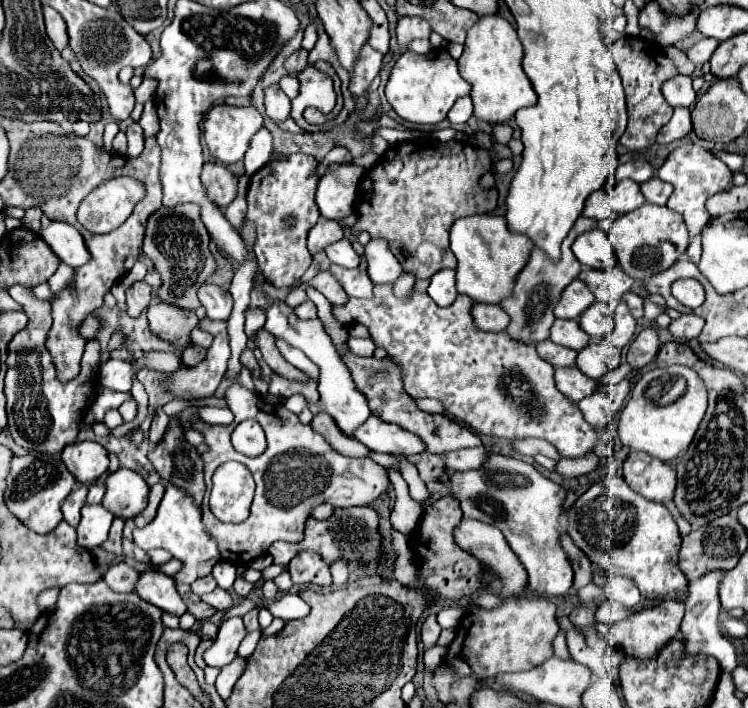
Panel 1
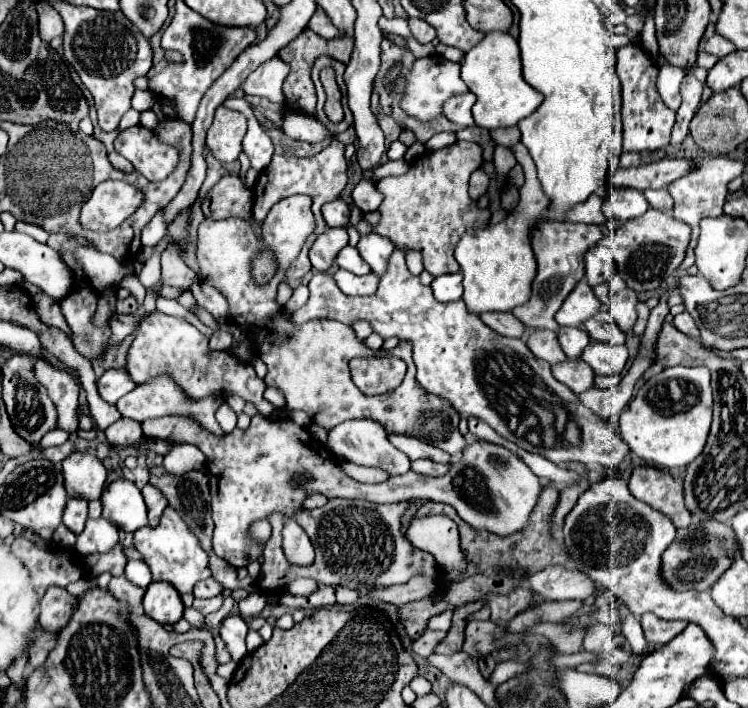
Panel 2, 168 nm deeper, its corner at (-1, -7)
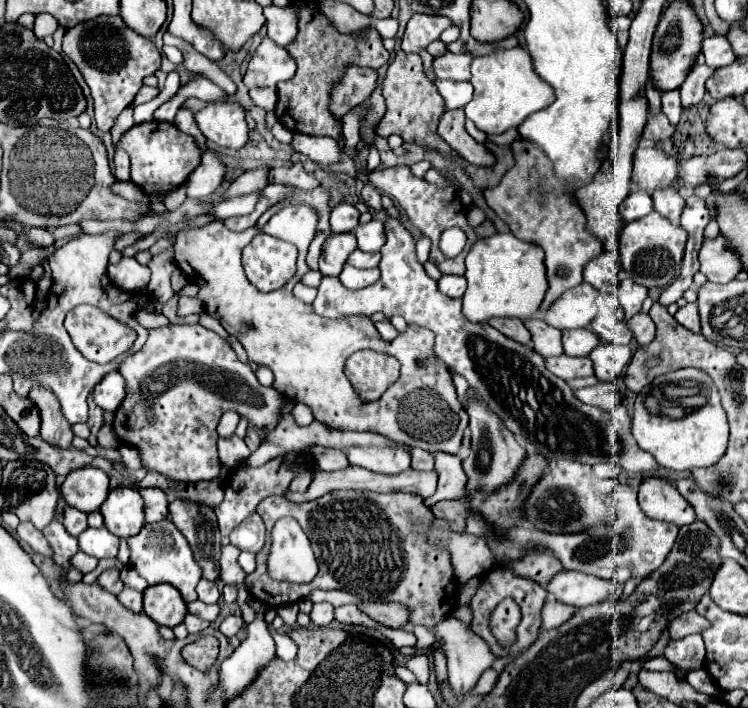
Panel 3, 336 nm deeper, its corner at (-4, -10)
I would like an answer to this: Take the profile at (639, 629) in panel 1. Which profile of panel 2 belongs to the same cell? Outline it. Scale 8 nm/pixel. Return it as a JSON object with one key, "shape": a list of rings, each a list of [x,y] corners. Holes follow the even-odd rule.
{"shape":[[[645,614],[645,616],[641,616],[641,626],[643,626],[647,640],[665,644],[671,638],[675,638],[681,630],[685,630],[687,622],[685,620],[663,620],[653,614]]]}

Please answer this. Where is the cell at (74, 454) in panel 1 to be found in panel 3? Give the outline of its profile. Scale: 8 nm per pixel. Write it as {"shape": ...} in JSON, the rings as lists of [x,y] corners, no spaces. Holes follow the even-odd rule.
{"shape":[[[92,465],[80,467],[66,475],[60,485],[60,493],[70,507],[84,513],[96,511],[108,497],[108,475]]]}

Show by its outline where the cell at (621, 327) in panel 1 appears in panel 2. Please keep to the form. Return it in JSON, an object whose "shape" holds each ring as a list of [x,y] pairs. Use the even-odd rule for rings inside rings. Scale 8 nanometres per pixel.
{"shape":[[[623,288],[619,292],[609,294],[605,304],[609,306],[609,310],[611,310],[615,322],[621,326],[621,330],[623,332],[631,330],[631,326],[635,324],[635,318],[637,318],[637,312],[635,312],[637,292],[633,292],[631,288]]]}

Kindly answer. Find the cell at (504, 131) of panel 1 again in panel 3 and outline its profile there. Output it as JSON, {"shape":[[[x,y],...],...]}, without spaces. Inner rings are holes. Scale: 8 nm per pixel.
{"shape":[[[526,139],[512,143],[514,167],[506,171],[496,187],[484,191],[488,207],[510,227],[510,231],[534,245],[540,245],[546,253],[546,273],[548,273],[548,293],[540,305],[540,313],[546,313],[550,305],[568,289],[582,283],[584,265],[604,251],[604,245],[588,231],[584,211],[574,205],[570,197],[570,187],[560,183],[552,173],[552,163],[542,153],[542,149]]]}

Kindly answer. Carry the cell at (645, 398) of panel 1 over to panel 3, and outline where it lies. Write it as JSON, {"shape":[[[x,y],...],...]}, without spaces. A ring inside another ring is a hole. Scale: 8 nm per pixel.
{"shape":[[[680,369],[666,375],[656,377],[644,391],[638,393],[632,413],[632,435],[640,449],[648,451],[656,463],[670,471],[690,471],[694,467],[710,467],[714,465],[726,451],[728,445],[728,421],[726,413],[720,405],[720,395],[710,375],[700,369]],[[666,397],[676,399],[676,405],[666,403]]]}

